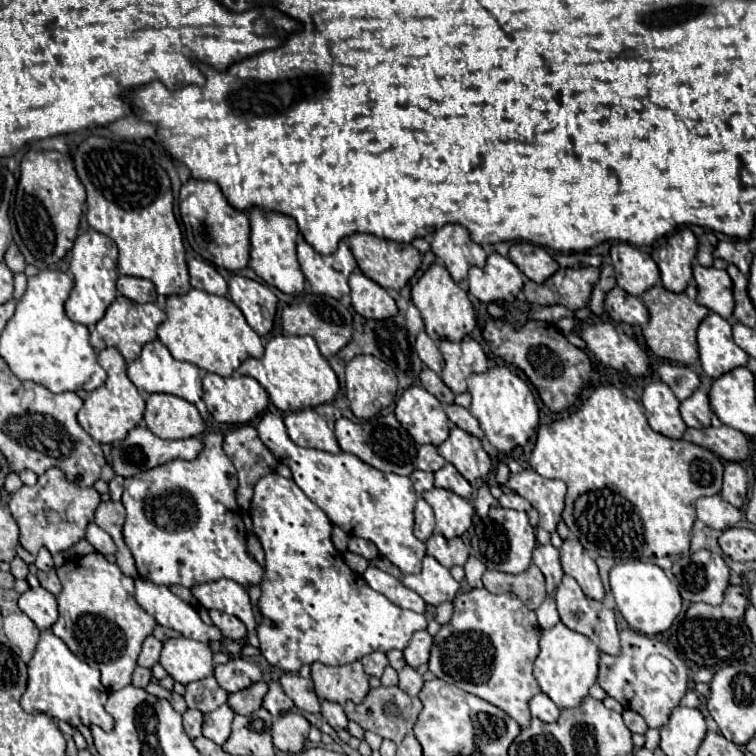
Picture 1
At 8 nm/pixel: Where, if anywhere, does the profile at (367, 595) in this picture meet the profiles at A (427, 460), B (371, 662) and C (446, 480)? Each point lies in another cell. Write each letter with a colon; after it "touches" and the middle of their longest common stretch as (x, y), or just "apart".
A: apart
B: touches (372, 652)
C: apart

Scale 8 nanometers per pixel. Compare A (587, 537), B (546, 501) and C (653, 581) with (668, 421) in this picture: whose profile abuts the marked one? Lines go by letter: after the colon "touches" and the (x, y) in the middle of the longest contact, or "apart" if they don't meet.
A: touches (655, 430)
B: apart
C: apart

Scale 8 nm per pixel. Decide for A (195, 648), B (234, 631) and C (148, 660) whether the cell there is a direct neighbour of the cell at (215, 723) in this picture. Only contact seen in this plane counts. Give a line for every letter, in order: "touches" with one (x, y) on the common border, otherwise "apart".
A: apart
B: apart
C: apart

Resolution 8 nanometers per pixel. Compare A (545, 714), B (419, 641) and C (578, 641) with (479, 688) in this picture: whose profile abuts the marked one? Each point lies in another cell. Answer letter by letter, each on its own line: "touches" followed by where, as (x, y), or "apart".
A: touches (528, 704)
B: touches (430, 649)
C: touches (534, 662)

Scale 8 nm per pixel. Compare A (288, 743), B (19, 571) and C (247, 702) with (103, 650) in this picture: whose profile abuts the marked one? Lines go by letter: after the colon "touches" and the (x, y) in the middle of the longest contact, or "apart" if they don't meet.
A: apart
B: apart
C: apart

